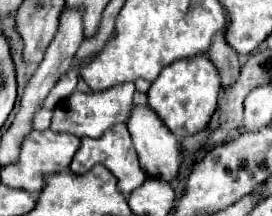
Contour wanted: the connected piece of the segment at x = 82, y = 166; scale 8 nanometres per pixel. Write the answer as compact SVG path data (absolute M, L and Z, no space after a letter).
M116 124L114 128L108 128L108 132L104 132L104 136L96 138L96 140L94 138L82 138L80 152L76 152L76 156L70 164L72 172L84 174L96 164L104 164L118 178L118 188L124 194L124 198L128 198L130 192L146 180L146 174L138 164L138 156L136 156L136 150L132 146L132 138L130 138L130 132L128 132L126 124Z

